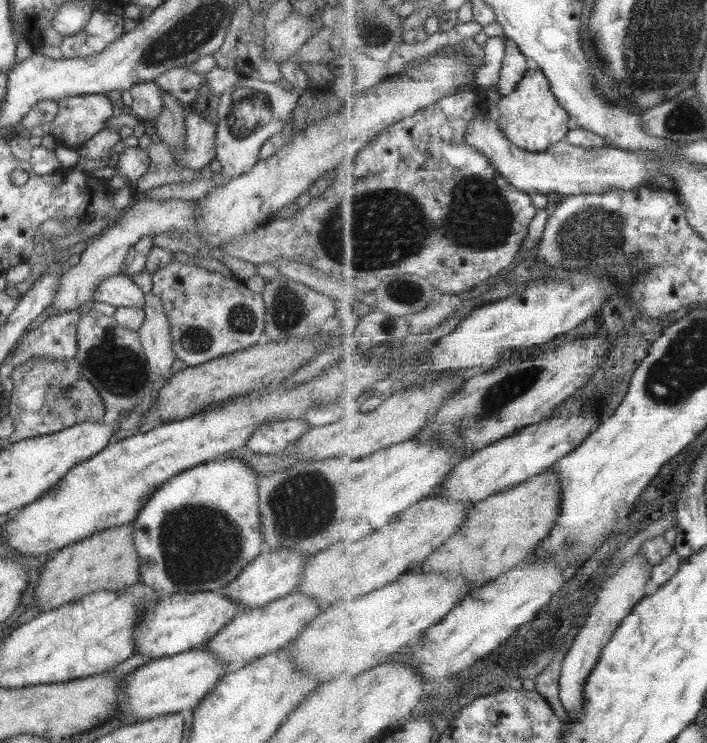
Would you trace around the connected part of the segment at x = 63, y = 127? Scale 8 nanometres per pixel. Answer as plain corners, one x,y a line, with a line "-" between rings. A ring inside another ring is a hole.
85,94
79,96
67,96
56,101
58,111
45,129
51,133
57,145
67,148
77,148
102,129
103,124
112,115
112,102
106,94

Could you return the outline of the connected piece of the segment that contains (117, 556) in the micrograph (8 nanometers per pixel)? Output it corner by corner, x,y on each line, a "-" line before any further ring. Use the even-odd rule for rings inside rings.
130,524
95,532
71,546
50,553
33,588
33,604
39,606
42,612
75,602
91,592
125,590
139,582
138,564

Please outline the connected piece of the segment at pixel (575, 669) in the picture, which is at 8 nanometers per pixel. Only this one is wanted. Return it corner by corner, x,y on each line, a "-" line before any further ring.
639,551
619,568
619,571
615,572
611,579
607,579
601,584
602,589
598,592
596,602
593,602
590,616
575,636
570,651
567,653
560,678
560,695
564,707
572,718
576,718
584,712
586,682
599,664
602,652
611,642
623,620
633,612
635,605
648,594
646,586
653,576
653,572
650,564
644,559
645,557

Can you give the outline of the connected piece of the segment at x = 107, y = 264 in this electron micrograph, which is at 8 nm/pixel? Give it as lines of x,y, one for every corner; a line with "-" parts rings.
176,198
156,201
151,199
138,201
135,199
135,204
120,212
100,234
79,247
76,252
77,263
65,269
65,272
59,277
55,298
53,298
53,302
51,302
51,306
44,316
87,308
91,303
93,290
97,288
98,282
101,282
103,277
119,275
124,270
127,251
136,240
139,240
139,237
154,236
169,230
169,228
183,228
191,231
195,229
195,217
196,210
194,210
192,201

